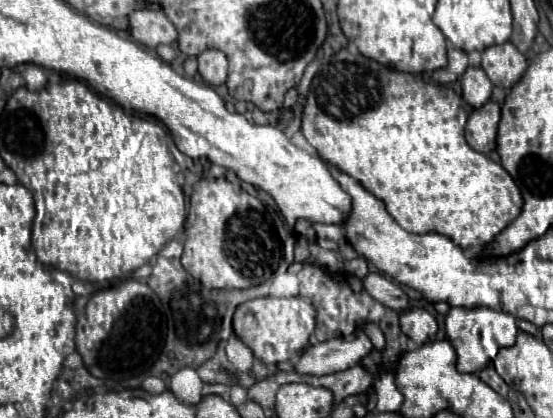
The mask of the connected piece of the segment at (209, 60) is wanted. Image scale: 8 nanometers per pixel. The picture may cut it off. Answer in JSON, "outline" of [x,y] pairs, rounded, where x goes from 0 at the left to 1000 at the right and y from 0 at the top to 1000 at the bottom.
{"outline":[[[374,117],[360,132],[360,175],[378,203],[403,203],[410,194],[410,136],[396,117]]]}

